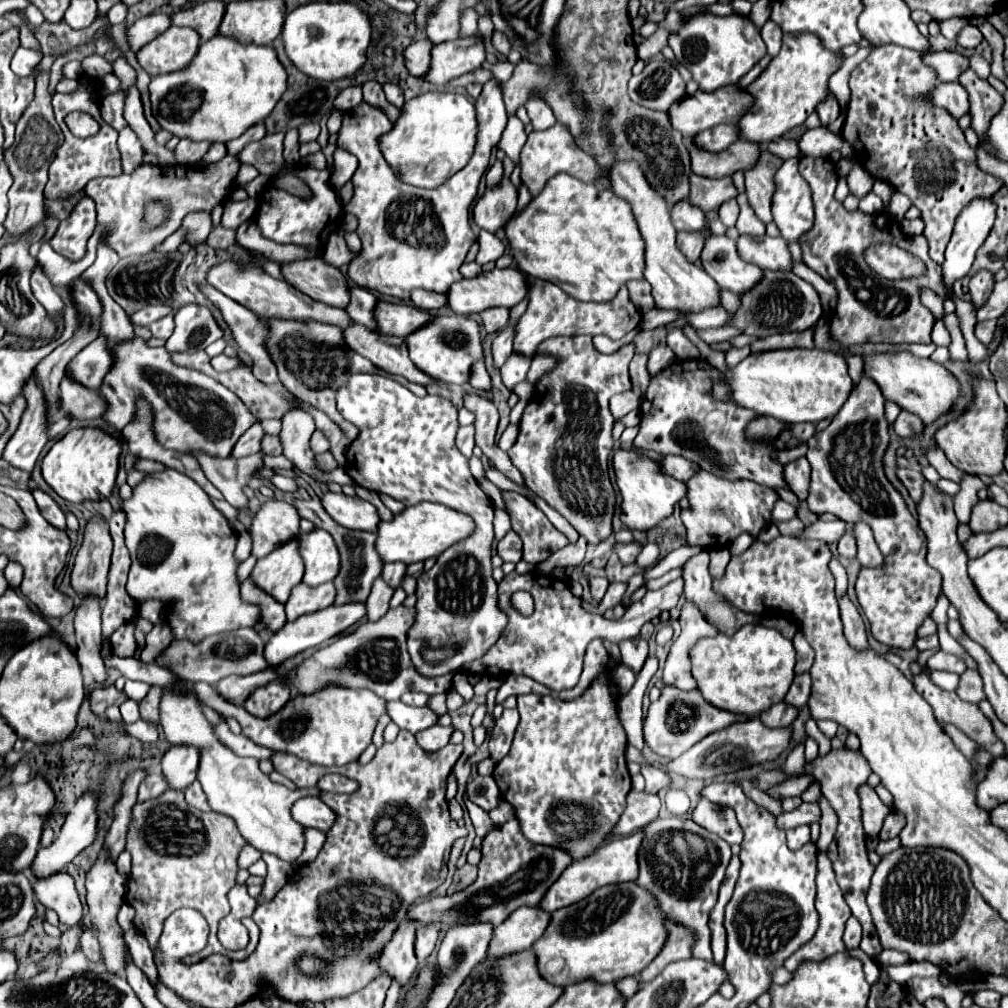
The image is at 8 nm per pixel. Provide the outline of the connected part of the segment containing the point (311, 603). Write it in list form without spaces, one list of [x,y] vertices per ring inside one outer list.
[[[299,583],[297,587],[293,587],[289,601],[285,603],[287,619],[295,621],[301,615],[325,609],[325,607],[333,605],[335,595],[337,595],[337,591],[335,591],[333,583],[323,583],[319,587],[307,587],[305,583]]]

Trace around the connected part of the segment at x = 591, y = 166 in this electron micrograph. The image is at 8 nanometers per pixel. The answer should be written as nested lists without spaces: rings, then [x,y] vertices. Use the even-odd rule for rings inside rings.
[[[555,123],[553,127],[545,129],[545,131],[531,131],[527,137],[527,143],[521,151],[521,181],[529,187],[531,195],[539,193],[539,189],[547,183],[547,179],[551,179],[555,173],[565,171],[571,177],[577,177],[581,181],[595,181],[601,175],[601,169],[597,169],[597,163],[591,155],[583,153],[577,143],[573,141],[573,135],[569,133],[569,129],[561,123]]]

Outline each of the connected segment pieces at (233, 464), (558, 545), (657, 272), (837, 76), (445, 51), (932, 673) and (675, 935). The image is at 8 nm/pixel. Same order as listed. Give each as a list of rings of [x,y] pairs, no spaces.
[[[205,453],[195,455],[201,463],[203,473],[207,479],[223,493],[223,497],[237,509],[247,509],[247,497],[243,493],[243,487],[251,481],[253,473],[263,467],[265,453],[255,453],[243,459],[215,459],[207,457]]]
[[[505,491],[513,531],[523,541],[523,559],[527,563],[541,563],[557,549],[563,549],[569,539],[559,533],[549,519],[523,495]]]
[[[617,161],[611,169],[613,193],[629,201],[633,215],[639,223],[639,231],[645,241],[645,279],[651,283],[653,299],[659,309],[681,309],[681,311],[701,311],[705,307],[719,305],[719,287],[717,283],[697,265],[689,263],[685,255],[675,245],[675,227],[671,223],[669,207],[663,197],[647,183],[637,161]]]
[[[869,45],[866,48],[859,48],[853,56],[846,58],[841,67],[829,79],[829,88],[838,100],[841,108],[845,108],[849,102],[851,91],[849,89],[850,75],[864,61],[875,46]]]
[[[457,37],[433,47],[431,69],[425,79],[433,85],[445,85],[455,77],[461,77],[485,61],[483,37]]]
[[[927,669],[927,675],[929,675],[931,683],[937,685],[939,689],[955,691],[955,687],[957,687],[959,675],[955,675],[955,673],[949,673],[949,671],[937,671],[937,669]]]
[[[669,925],[669,939],[663,947],[663,951],[649,963],[649,967],[645,967],[639,976],[640,985],[643,981],[653,981],[661,969],[665,969],[665,965],[673,963],[673,961],[681,961],[681,959],[689,959],[691,957],[691,947],[693,947],[693,933],[689,933],[689,929],[681,929],[677,925]]]

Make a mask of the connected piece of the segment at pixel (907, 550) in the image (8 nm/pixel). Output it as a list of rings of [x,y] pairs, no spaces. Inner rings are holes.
[[[863,375],[831,425],[807,441],[807,459],[813,467],[807,505],[817,515],[829,511],[847,523],[863,521],[873,529],[885,561],[875,569],[861,567],[855,583],[857,601],[879,643],[893,649],[911,649],[917,629],[937,605],[941,575],[927,565],[925,533],[921,533],[903,497],[883,473],[883,453],[889,445],[889,423],[885,421],[883,403],[879,387]]]

